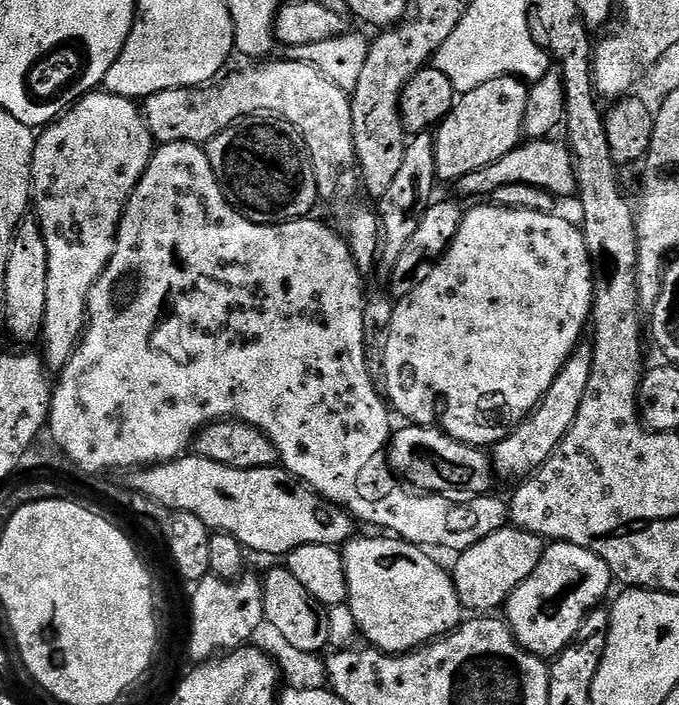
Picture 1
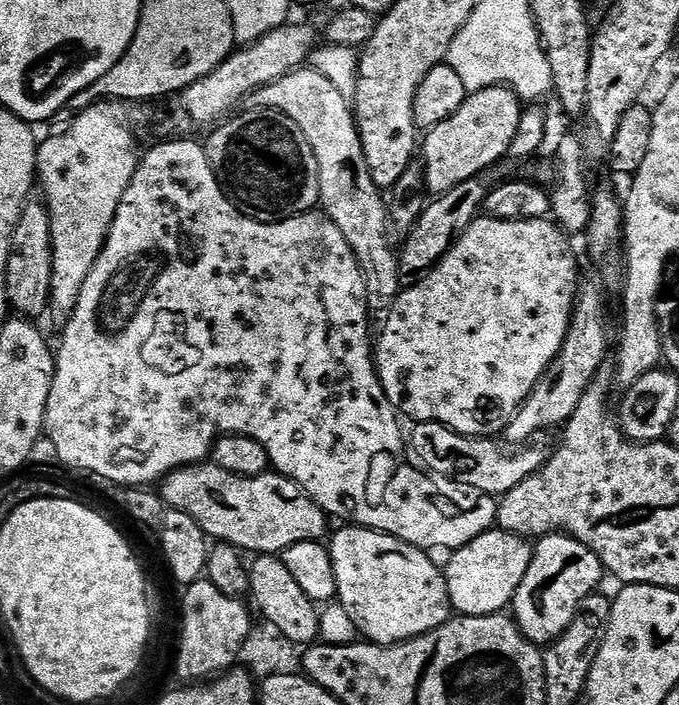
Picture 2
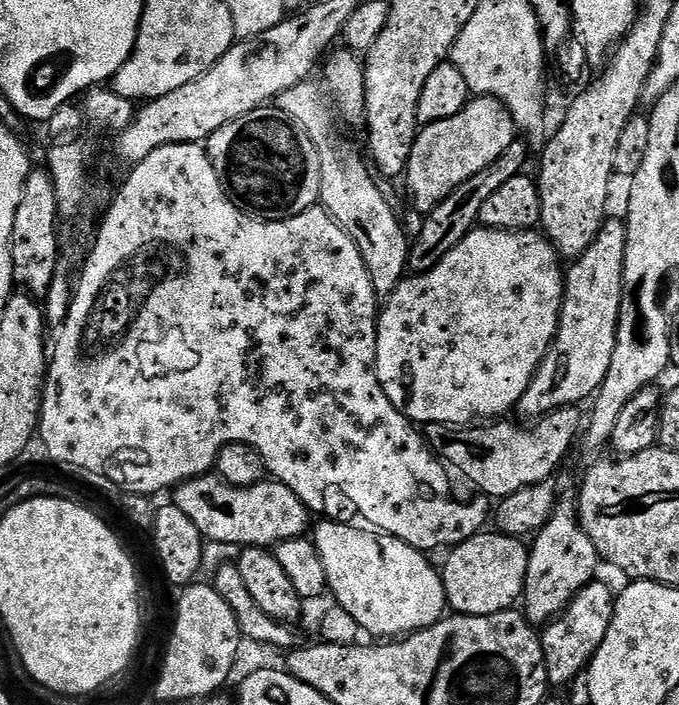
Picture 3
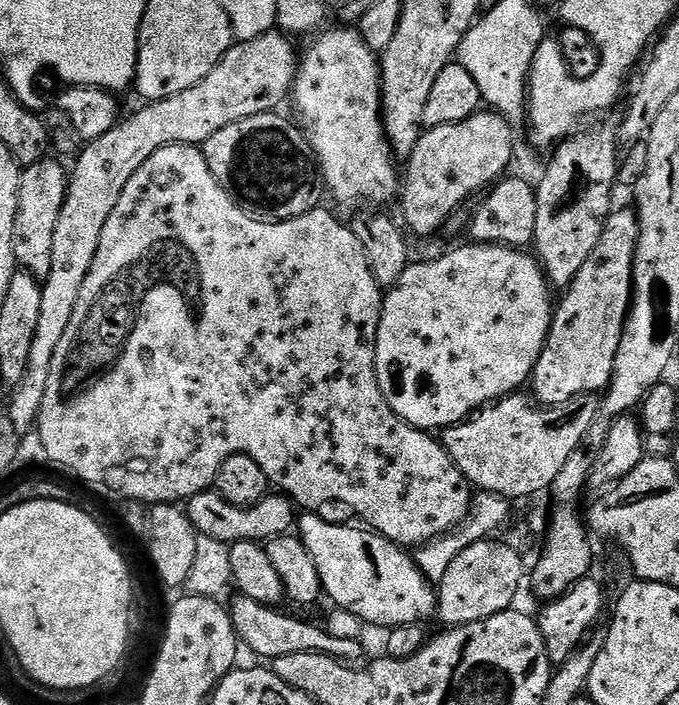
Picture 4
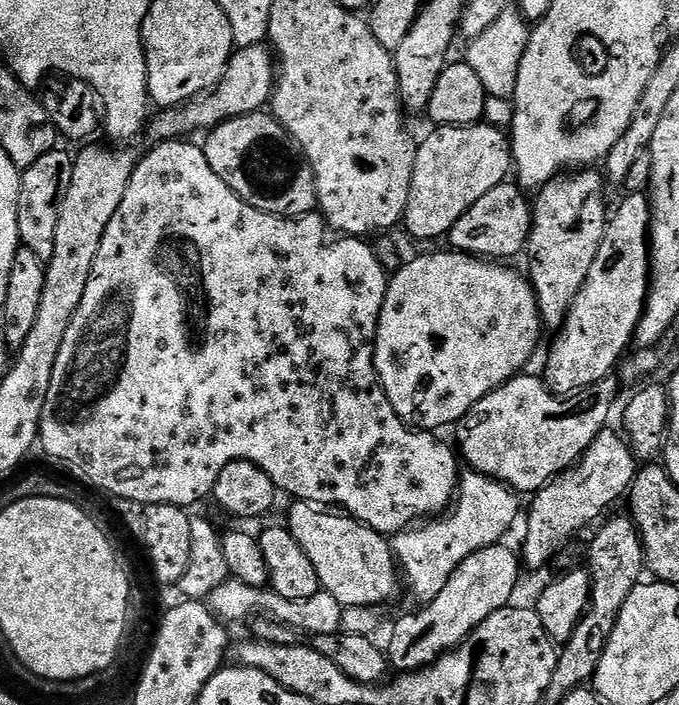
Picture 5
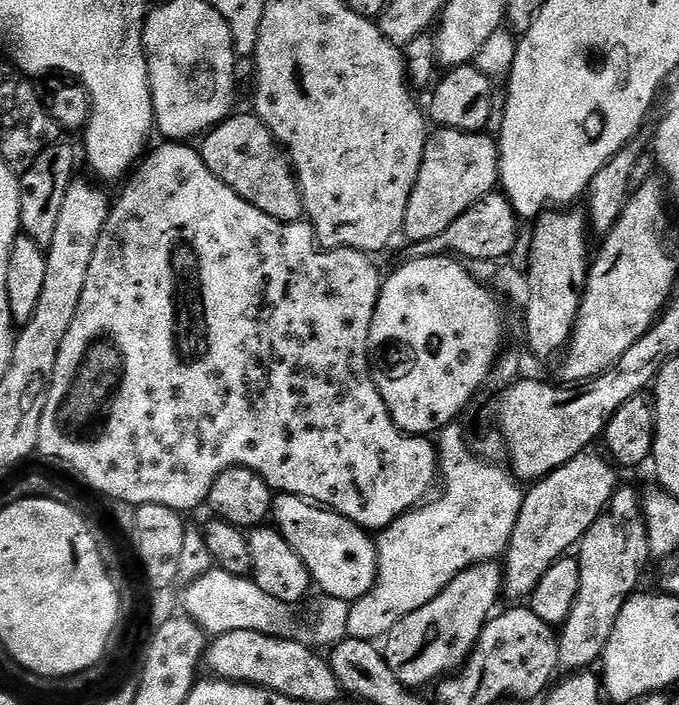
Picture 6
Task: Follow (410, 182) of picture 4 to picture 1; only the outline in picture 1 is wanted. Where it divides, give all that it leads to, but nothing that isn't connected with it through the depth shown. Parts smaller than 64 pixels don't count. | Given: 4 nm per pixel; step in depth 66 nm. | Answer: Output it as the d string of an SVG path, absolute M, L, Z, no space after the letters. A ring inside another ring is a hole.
M502 76L461 95L434 132L437 177L455 182L470 174L470 170L478 170L510 154L522 140L528 90L524 80Z

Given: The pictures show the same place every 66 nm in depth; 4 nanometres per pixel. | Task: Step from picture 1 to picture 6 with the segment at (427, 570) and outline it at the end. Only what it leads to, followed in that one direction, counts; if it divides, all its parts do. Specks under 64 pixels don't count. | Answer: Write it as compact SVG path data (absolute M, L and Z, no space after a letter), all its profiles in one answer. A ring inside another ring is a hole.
M277 495L272 502L271 519L274 526L298 550L298 558L306 562L306 566L312 575L313 585L321 588L325 597L342 599L347 602L362 598L366 593L371 592L378 583L378 557L376 555L376 541L365 529L359 528L352 520L347 520L342 514L331 511L323 506L314 506L313 501L304 500L301 496Z

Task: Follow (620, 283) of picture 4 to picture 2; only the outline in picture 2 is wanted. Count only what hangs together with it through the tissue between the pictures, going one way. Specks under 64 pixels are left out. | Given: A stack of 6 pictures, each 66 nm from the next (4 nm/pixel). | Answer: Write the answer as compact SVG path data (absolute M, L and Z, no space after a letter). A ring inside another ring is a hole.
M581 283L580 291L576 294L576 309L572 312L570 330L562 350L558 350L552 365L528 395L528 401L520 407L518 414L514 414L502 433L509 445L527 445L535 441L532 439L539 432L548 432L556 427L559 429L567 424L574 410L578 410L582 394L586 394L590 382L594 382L596 372L605 367L604 358L608 354L608 304L604 301L605 289L599 283L596 284Z

